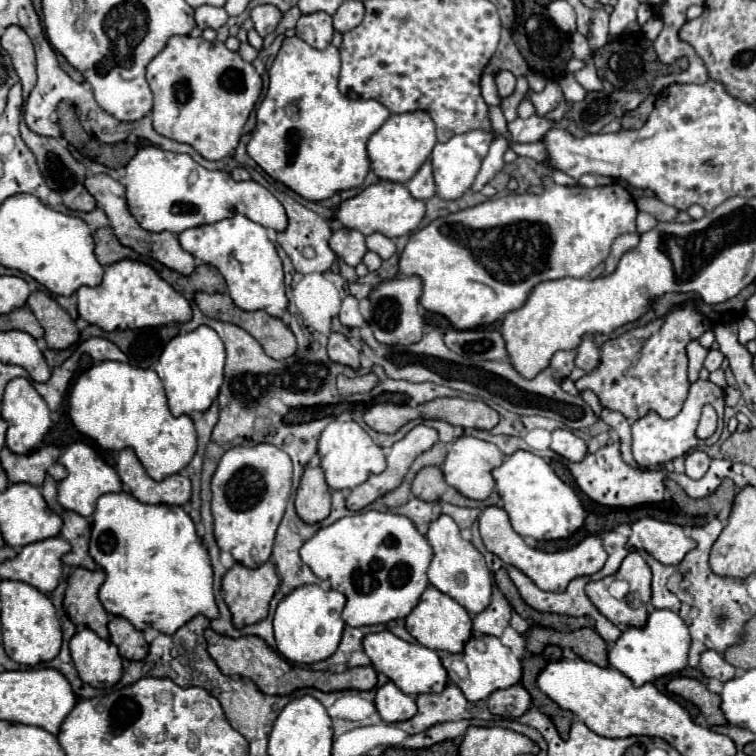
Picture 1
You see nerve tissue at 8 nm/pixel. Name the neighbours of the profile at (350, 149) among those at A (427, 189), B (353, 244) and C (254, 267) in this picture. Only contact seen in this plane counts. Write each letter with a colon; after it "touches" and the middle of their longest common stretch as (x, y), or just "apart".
A: apart
B: apart
C: apart

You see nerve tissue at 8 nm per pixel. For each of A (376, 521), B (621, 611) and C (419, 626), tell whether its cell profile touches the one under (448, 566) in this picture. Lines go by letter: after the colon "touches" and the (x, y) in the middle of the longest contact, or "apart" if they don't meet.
A: touches (431, 559)
B: apart
C: touches (452, 598)

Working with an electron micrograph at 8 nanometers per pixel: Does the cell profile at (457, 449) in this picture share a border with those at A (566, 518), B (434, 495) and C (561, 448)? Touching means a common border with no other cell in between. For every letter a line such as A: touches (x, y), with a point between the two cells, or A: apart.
A: touches (492, 474)
B: touches (458, 491)
C: apart

